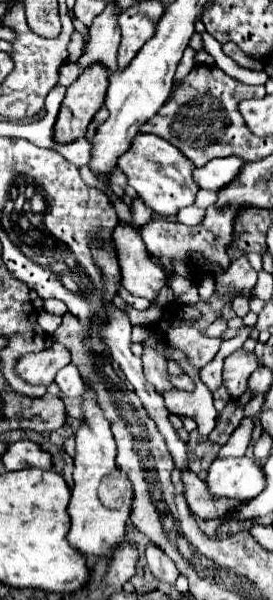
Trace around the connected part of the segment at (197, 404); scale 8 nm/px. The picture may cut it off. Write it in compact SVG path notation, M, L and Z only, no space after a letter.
M166 346L166 356L170 360L176 360L178 364L184 366L186 374L194 378L196 382L196 388L194 392L184 392L184 390L178 390L178 388L172 388L170 392L164 394L164 402L166 402L166 408L172 412L172 414L184 414L184 416L190 416L196 420L198 424L198 432L200 436L208 438L210 432L214 430L216 426L216 408L212 404L212 392L198 380L198 368L194 366L188 366L184 358L180 358L178 352L172 352L170 346Z

